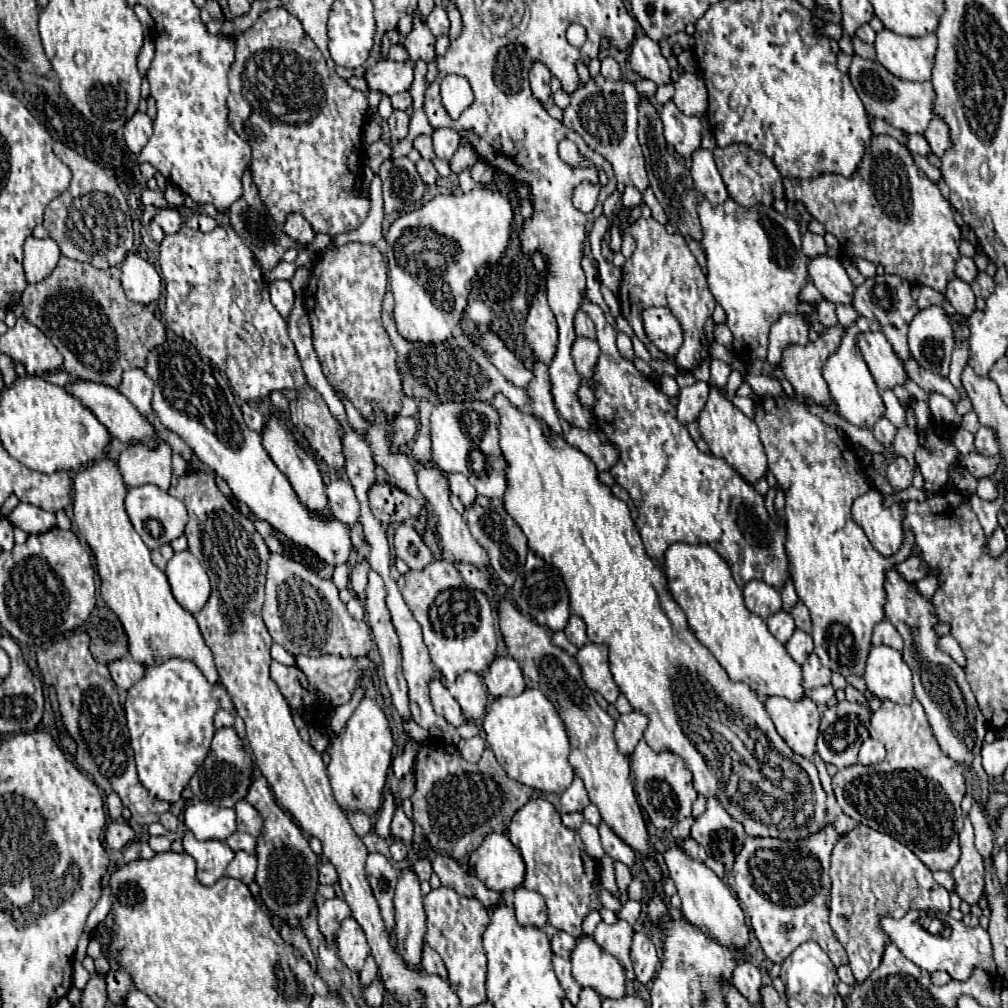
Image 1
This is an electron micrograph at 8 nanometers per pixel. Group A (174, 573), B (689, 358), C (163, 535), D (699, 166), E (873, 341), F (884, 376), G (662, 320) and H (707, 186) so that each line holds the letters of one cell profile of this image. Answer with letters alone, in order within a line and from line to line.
A
B
C
D H
E F
G

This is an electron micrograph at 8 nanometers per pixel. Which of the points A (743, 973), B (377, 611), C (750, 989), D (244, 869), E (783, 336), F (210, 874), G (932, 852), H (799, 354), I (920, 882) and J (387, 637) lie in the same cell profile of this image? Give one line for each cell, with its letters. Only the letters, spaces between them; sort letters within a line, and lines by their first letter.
A C
B J
D
E
F
G
H
I

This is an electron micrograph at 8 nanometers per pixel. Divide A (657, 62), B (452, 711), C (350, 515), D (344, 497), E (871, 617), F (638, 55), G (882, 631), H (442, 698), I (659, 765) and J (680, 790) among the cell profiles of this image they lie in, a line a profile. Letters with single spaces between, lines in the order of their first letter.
A F
B H
C D
E
G
I J

